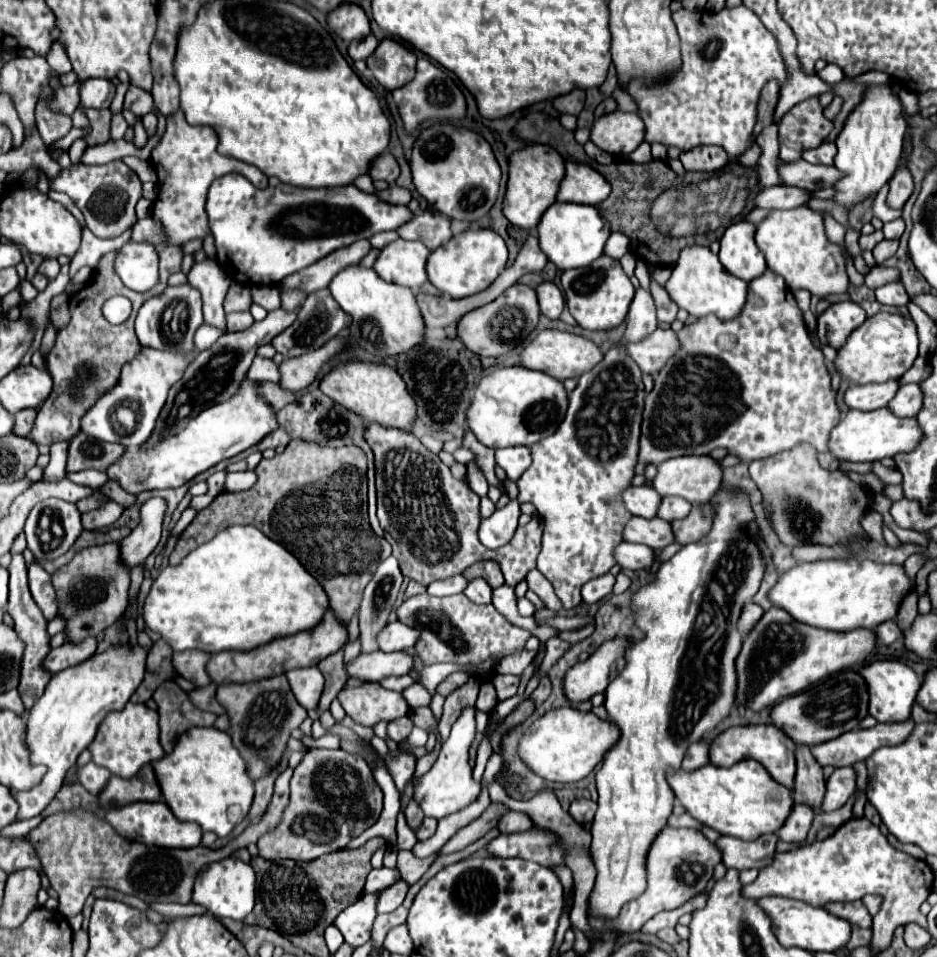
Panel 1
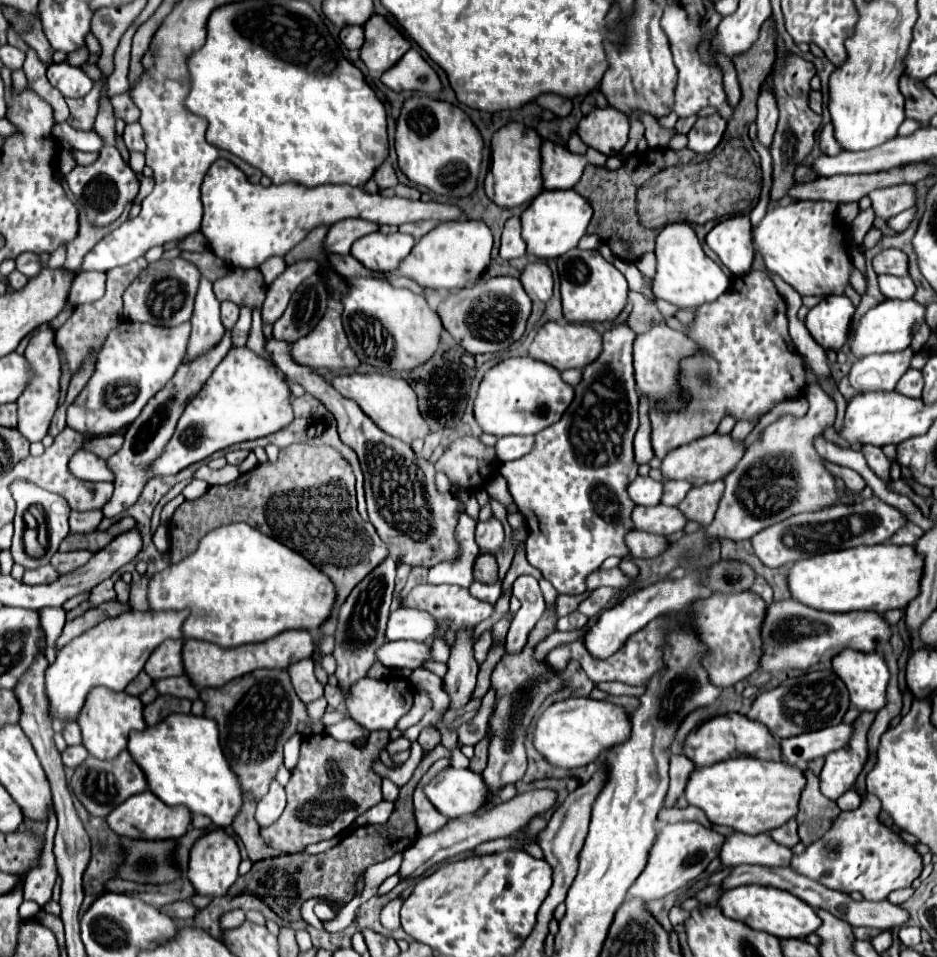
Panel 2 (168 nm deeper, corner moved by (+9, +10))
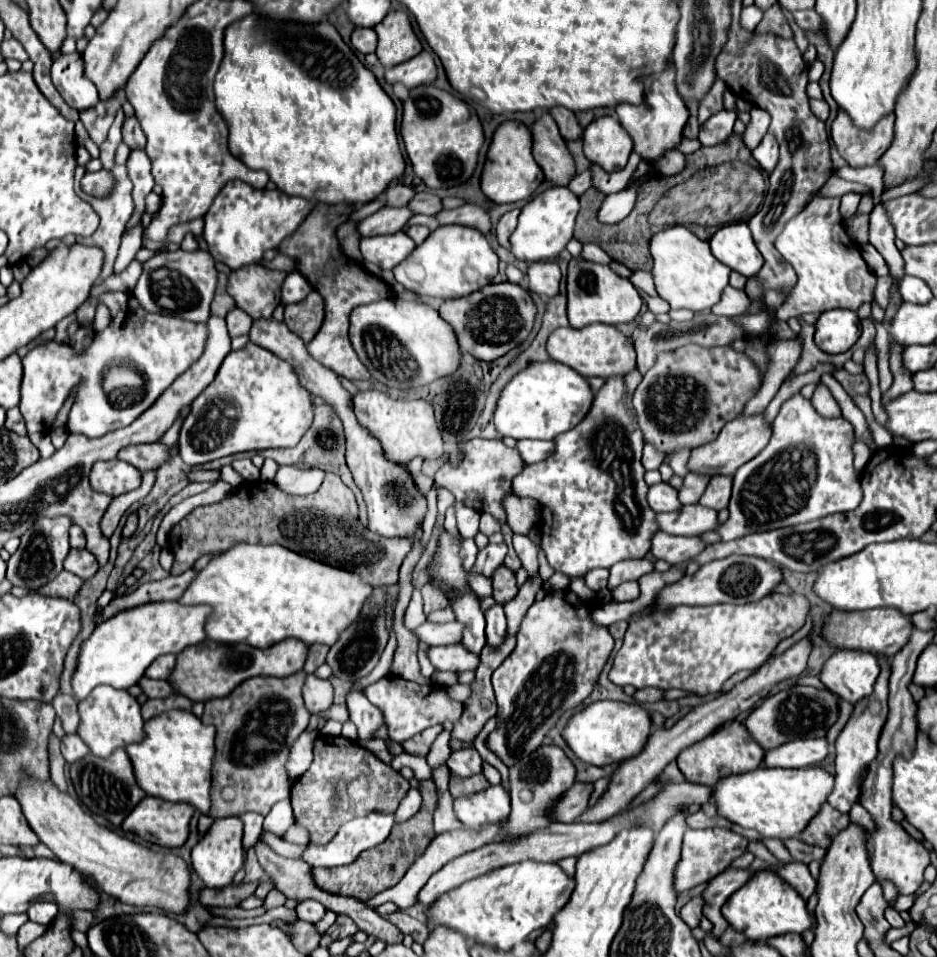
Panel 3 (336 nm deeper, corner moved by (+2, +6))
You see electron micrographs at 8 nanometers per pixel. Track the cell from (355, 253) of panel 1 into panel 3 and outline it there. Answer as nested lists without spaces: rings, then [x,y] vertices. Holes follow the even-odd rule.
[[[383,207],[359,223],[359,233],[363,237],[395,233],[395,231],[401,231],[411,217],[413,217],[413,211],[409,207],[401,207],[401,209]]]

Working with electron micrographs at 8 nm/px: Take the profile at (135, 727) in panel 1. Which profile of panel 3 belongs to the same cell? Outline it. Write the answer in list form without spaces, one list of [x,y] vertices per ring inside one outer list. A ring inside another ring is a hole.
[[[95,687],[87,695],[87,699],[81,699],[77,703],[77,711],[79,711],[77,735],[97,757],[109,757],[117,747],[127,747],[131,743],[139,743],[141,739],[145,739],[139,703],[127,691],[119,691],[113,687]]]

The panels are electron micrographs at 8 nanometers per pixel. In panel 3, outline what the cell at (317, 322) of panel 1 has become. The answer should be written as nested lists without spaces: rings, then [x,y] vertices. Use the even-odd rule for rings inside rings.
[[[311,291],[301,303],[293,303],[285,307],[285,323],[287,327],[299,335],[305,343],[309,343],[323,323],[323,299],[317,291]]]

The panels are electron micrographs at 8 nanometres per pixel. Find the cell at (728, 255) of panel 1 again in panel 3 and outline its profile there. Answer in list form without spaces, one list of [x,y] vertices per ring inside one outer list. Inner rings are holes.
[[[733,223],[721,227],[713,237],[711,237],[711,251],[713,255],[727,265],[729,269],[753,277],[763,265],[763,257],[751,237],[751,231],[747,223]]]

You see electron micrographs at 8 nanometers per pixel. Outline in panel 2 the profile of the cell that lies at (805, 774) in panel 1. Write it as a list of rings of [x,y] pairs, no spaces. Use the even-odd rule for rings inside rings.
[[[804,767],[804,777],[806,777],[806,787],[802,789],[800,795],[800,803],[798,803],[798,835],[800,841],[812,843],[814,839],[820,839],[824,835],[824,831],[830,829],[830,823],[838,817],[840,809],[836,805],[836,801],[826,799],[820,793],[818,787],[818,777]]]

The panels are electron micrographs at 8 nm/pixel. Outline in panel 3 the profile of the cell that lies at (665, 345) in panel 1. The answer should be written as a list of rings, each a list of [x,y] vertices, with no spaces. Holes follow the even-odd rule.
[[[685,345],[659,355],[633,393],[633,409],[643,441],[663,453],[665,459],[679,449],[695,449],[711,443],[725,423],[743,413],[745,403],[757,395],[759,387],[761,369],[757,369],[749,355],[733,347]]]

